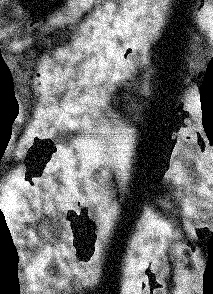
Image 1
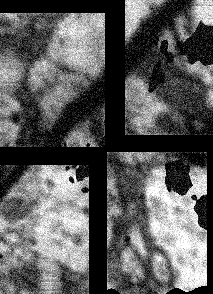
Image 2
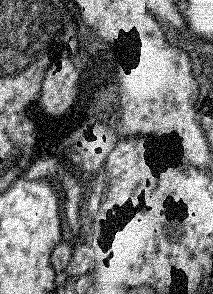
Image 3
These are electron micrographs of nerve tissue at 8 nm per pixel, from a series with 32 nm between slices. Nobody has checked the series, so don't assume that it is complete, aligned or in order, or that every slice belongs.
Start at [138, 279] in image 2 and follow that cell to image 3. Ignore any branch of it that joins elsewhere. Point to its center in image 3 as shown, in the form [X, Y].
[85, 259]

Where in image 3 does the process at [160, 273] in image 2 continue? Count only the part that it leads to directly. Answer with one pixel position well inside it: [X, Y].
[61, 258]

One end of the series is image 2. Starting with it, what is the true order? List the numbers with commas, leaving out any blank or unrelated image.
2, 1, 3

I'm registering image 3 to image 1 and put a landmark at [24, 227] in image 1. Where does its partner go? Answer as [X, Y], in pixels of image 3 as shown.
[196, 228]

